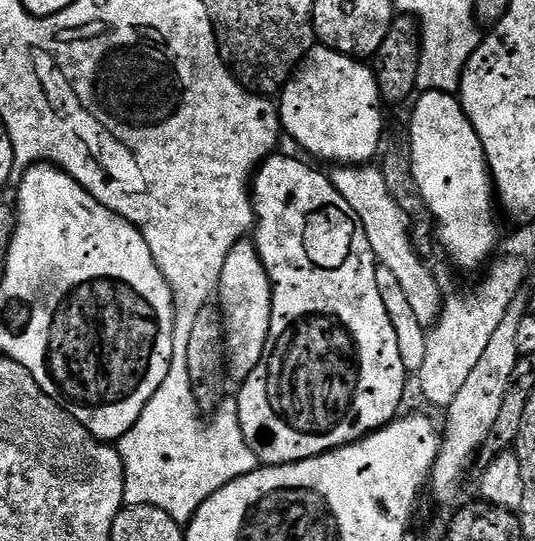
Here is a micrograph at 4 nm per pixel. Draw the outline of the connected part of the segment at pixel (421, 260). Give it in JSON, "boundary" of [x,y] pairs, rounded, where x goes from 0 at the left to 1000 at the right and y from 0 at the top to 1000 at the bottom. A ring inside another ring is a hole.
{"boundary":[[[628,307],[619,312],[617,331],[622,344],[654,373],[654,388],[669,396],[677,418],[684,425],[684,440],[692,440],[692,462],[703,471],[705,488],[721,492],[721,499],[744,512],[744,523],[759,542],[759,551],[774,573],[776,584],[794,595],[813,595],[822,586],[826,545],[815,510],[798,495],[794,475],[783,473],[770,453],[770,433],[761,396],[736,373],[729,351],[721,344],[721,329],[714,329],[703,307]]]}

